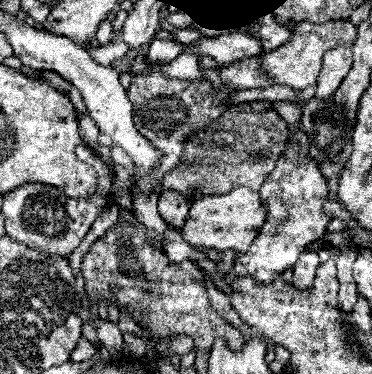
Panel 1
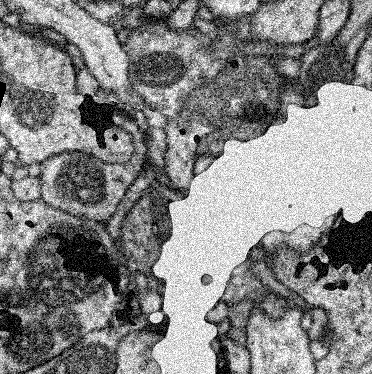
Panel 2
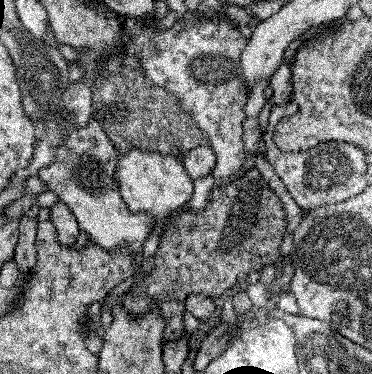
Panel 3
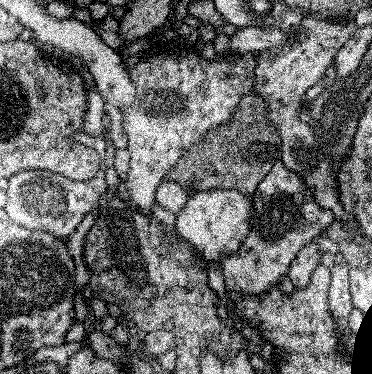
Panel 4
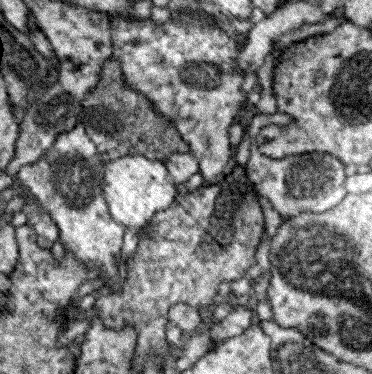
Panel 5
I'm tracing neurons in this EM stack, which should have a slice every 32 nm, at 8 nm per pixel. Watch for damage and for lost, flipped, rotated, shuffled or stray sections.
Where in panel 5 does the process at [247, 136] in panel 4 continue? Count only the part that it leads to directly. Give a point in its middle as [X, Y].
[119, 121]

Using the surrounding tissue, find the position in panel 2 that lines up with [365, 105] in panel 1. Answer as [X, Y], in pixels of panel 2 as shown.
[362, 58]

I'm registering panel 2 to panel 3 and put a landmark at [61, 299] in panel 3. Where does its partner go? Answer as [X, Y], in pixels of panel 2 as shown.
[350, 304]

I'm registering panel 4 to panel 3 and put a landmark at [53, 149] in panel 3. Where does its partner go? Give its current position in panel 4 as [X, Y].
[319, 192]

